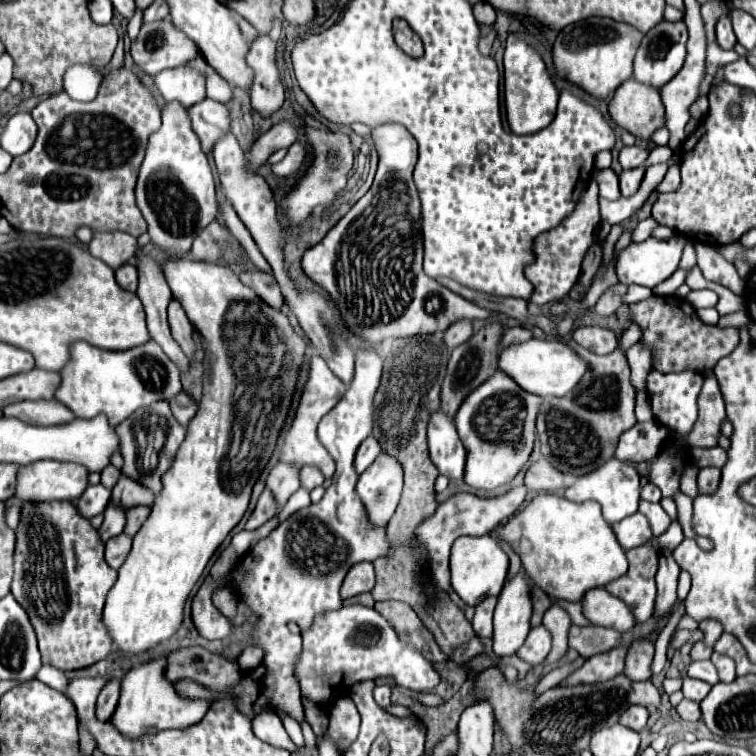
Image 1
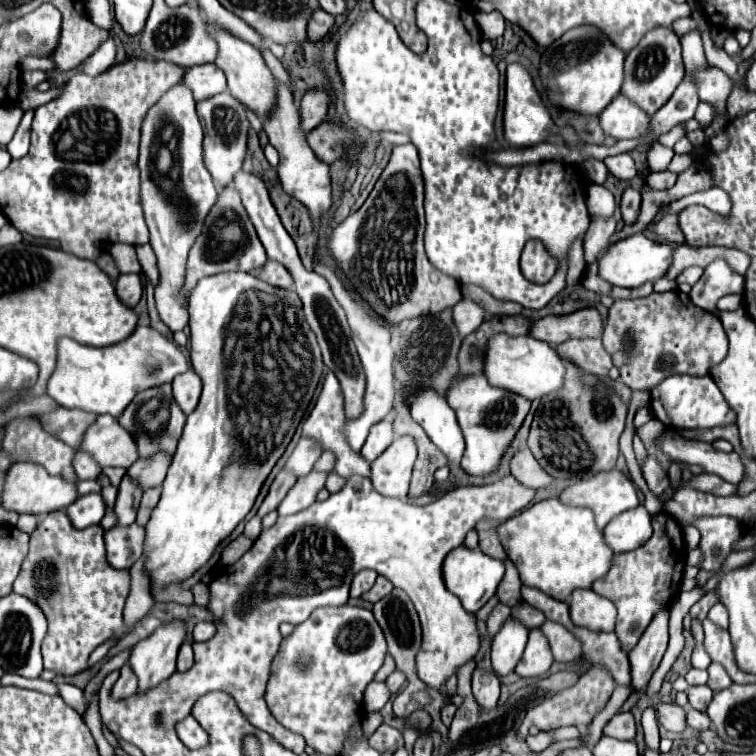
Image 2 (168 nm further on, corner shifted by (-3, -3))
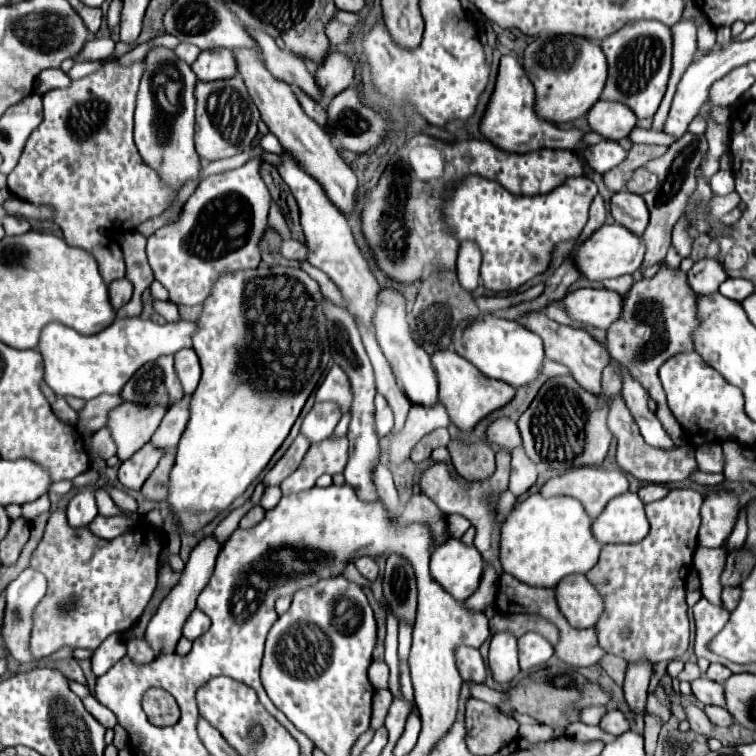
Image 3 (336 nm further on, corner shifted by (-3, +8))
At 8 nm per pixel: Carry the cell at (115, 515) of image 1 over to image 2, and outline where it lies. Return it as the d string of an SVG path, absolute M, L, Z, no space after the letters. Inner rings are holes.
M124 477L118 487L118 499L114 503L114 513L118 517L118 525L128 527L134 523L136 511L140 505L140 497L142 497L142 489L138 485L134 485L128 477Z

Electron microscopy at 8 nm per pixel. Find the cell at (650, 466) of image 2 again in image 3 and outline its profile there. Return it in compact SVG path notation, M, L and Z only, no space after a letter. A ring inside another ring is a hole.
M614 394L608 398L610 402L610 412L608 412L608 428L612 430L616 442L618 442L618 450L616 450L616 462L618 466L636 476L638 480L644 482L656 482L656 484L664 484L664 482L678 482L678 480L686 480L690 476L692 470L696 470L696 460L694 460L694 450L690 446L680 446L674 450L656 450L652 446L648 446L644 442L644 438L640 436L638 424L636 420L632 420L632 414L628 412L622 394Z

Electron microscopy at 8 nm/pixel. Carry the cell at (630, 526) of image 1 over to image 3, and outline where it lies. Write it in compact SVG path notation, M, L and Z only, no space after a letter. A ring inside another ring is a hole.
M624 492L608 502L608 508L592 522L592 534L600 544L632 544L648 534L644 504L638 494Z

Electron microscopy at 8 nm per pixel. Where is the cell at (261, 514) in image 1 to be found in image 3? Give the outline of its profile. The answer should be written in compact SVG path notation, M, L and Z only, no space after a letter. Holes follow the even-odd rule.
M296 436L296 440L292 442L292 446L286 450L286 454L274 464L274 468L268 470L268 474L264 476L264 484L266 486L278 486L284 478L288 478L302 462L306 450L310 448L308 440L304 440L304 436Z

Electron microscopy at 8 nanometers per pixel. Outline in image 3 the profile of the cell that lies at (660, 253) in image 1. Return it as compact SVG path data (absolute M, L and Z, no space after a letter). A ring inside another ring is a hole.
M604 224L592 236L588 236L582 244L578 244L570 252L570 256L572 256L576 270L584 278L588 278L592 282L602 282L606 278L618 278L618 276L624 276L624 274L634 274L642 266L644 250L646 250L644 242L636 234L628 232L624 226Z

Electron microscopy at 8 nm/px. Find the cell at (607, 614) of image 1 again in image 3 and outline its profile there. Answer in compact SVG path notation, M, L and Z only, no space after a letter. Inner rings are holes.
M584 574L566 576L554 592L560 612L574 628L592 628L604 610L600 594Z

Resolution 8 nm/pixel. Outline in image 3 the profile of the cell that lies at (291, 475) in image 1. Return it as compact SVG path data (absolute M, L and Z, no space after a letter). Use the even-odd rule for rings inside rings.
M332 402L314 404L302 422L302 434L306 434L312 444L320 442L334 432L340 416L340 408L336 408L336 404Z

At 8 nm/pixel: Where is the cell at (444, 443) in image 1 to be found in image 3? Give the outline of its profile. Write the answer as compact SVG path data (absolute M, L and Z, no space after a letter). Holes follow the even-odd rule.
M380 290L380 304L372 316L372 324L376 330L376 338L378 344L386 356L386 360L392 366L392 372L396 376L398 386L404 390L404 394L414 402L414 404L422 404L422 406L434 406L438 402L438 380L436 380L436 372L430 364L428 354L414 344L412 336L410 336L410 328L408 328L408 318L406 318L406 298L392 290Z

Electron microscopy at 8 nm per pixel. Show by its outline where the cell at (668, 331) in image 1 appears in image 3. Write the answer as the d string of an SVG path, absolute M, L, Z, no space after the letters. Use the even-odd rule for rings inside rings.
M662 260L660 270L652 278L642 278L632 286L624 298L622 316L608 328L608 352L614 360L628 368L628 372L650 392L650 398L656 400L656 416L666 432L672 436L677 447L688 446L684 432L670 408L666 406L666 396L662 394L658 368L674 354L690 352L692 348L692 330L698 326L696 318L696 298L694 290L686 282L686 274L680 268L670 268Z

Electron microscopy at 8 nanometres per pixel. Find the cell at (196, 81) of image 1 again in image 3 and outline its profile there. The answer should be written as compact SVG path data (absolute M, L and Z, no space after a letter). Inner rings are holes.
M220 48L220 50L204 50L198 60L192 64L194 74L198 80L210 82L220 78L232 78L238 74L236 60L232 56L232 50Z

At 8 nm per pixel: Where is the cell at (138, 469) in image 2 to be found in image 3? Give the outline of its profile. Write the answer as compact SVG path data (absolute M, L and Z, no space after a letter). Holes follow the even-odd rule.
M186 394L184 400L180 400L180 404L174 404L166 416L162 418L162 424L158 426L158 430L152 436L152 444L164 448L164 450L176 450L178 440L188 424L188 402L190 396Z

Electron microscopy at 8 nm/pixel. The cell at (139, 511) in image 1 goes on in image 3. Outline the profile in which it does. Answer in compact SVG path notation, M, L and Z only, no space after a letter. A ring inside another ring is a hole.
M168 452L166 456L162 456L162 460L158 462L156 470L150 474L150 478L144 482L142 486L142 494L150 500L164 500L168 496L168 472L172 470L174 464L174 452Z

